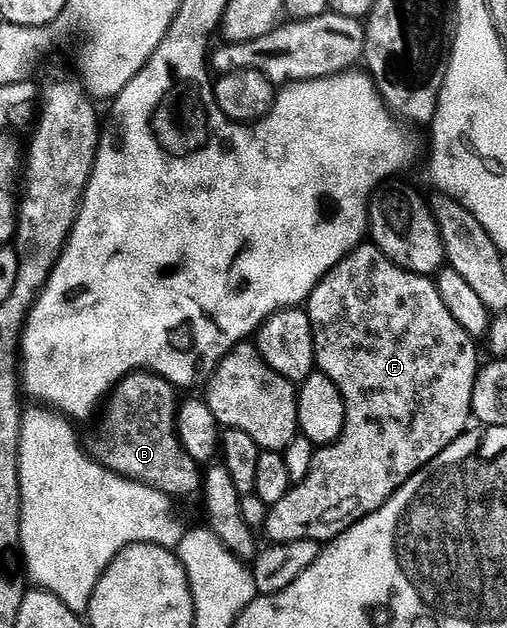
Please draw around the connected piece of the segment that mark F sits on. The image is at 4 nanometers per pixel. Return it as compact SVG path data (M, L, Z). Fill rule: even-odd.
M365 241L355 247L333 271L328 272L320 280L320 284L312 290L312 294L306 300L306 310L310 317L312 336L314 337L316 367L319 374L330 377L330 381L334 381L334 385L338 385L338 393L342 393L346 405L346 421L340 438L331 447L322 447L317 450L306 481L295 484L292 491L286 493L286 497L282 497L282 501L278 501L278 505L268 508L268 520L263 534L268 535L267 542L272 545L297 543L298 541L314 541L321 545L327 545L339 537L342 532L351 529L358 521L362 521L367 515L372 515L377 509L384 506L399 487L406 485L406 481L410 481L412 475L418 474L425 465L434 461L434 457L438 457L438 453L442 453L442 449L449 447L457 437L469 430L470 420L473 418L474 385L482 366L482 358L480 359L479 353L476 352L477 340L472 339L470 333L466 333L466 329L462 329L462 325L458 325L458 321L454 321L450 309L446 309L446 305L438 293L435 282L429 276L415 275L402 269L397 263L387 259L371 241Z

